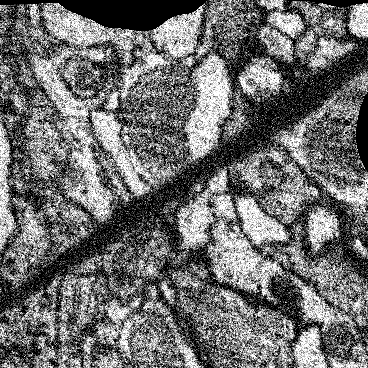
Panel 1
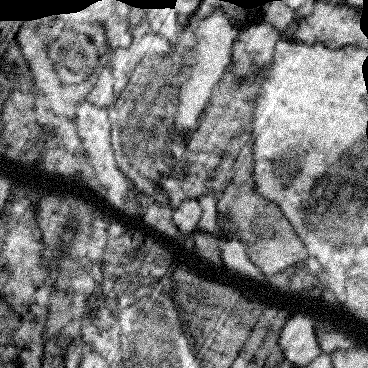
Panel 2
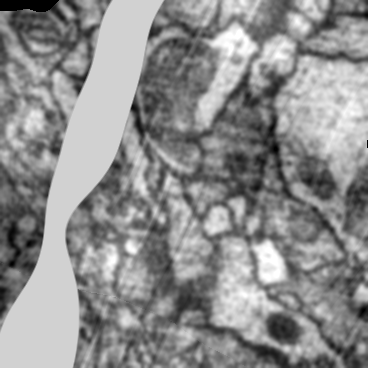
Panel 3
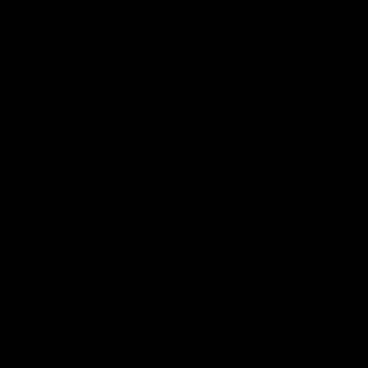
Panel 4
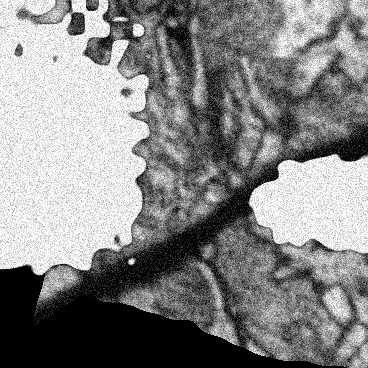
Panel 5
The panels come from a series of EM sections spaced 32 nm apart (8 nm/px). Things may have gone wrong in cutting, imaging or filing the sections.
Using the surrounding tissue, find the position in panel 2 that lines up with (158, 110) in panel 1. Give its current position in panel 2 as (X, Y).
(151, 108)

